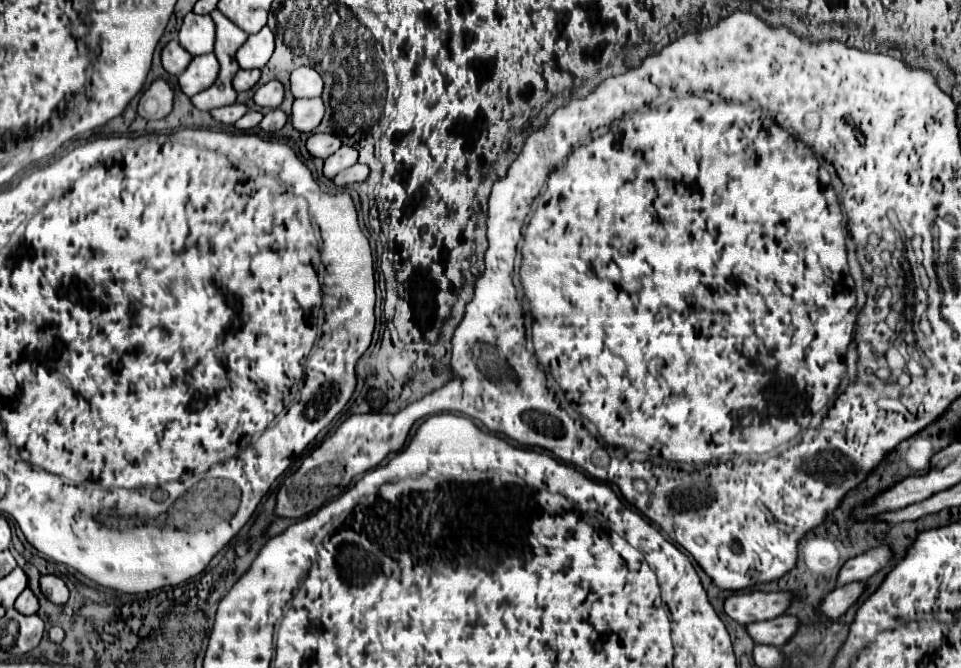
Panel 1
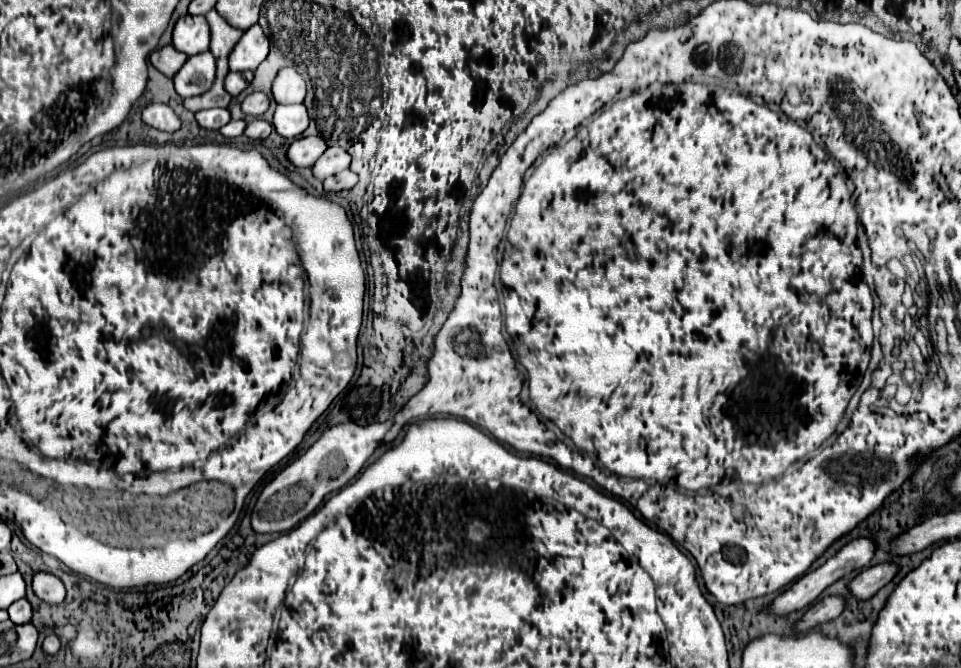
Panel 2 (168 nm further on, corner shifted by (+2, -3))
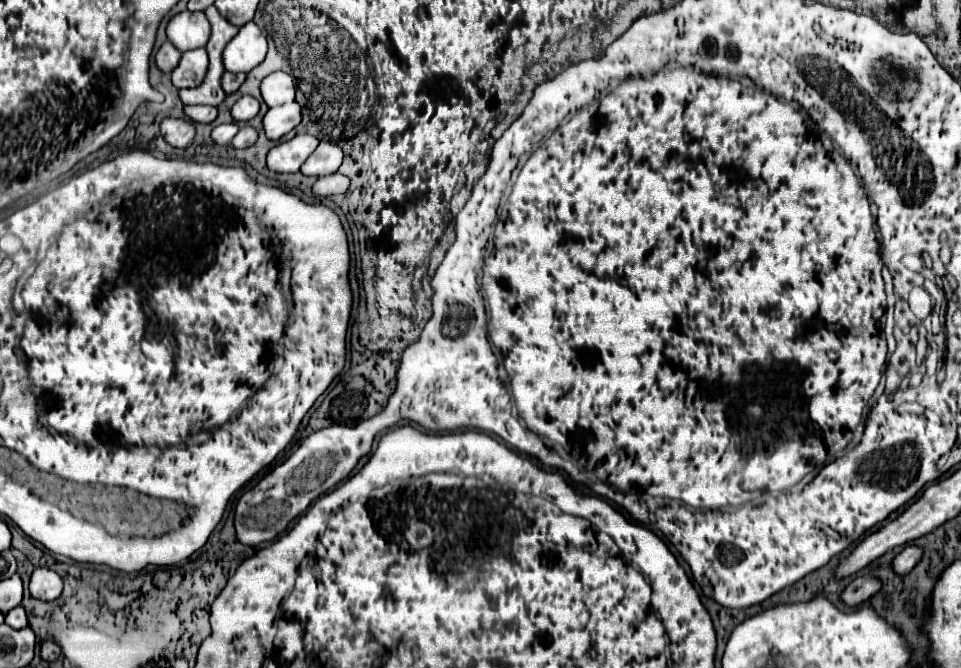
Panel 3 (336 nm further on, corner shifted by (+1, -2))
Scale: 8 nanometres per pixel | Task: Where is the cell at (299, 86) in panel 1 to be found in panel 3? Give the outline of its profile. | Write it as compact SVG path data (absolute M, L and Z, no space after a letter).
M283 71L271 73L261 83L261 95L269 107L291 103L295 101L295 81L289 73Z

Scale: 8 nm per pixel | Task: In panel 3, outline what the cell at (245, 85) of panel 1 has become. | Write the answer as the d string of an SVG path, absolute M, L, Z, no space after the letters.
M225 73L223 75L223 91L225 93L235 93L245 81L245 75L235 75L235 73Z

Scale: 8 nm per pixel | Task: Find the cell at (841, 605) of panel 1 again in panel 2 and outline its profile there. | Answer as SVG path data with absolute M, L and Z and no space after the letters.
M884 562L884 564L870 566L870 568L862 570L862 572L850 582L850 592L852 592L856 598L870 598L870 596L876 594L882 586L886 586L896 574L898 574L898 564L894 564L894 562Z

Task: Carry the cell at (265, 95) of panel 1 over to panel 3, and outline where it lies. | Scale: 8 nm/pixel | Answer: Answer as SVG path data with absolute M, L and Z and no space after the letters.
M251 95L241 97L241 99L233 105L233 109L231 109L231 115L233 115L233 119L235 119L237 123L239 123L239 121L249 121L249 119L253 119L257 113L259 113L259 101L257 101L255 97L251 97Z

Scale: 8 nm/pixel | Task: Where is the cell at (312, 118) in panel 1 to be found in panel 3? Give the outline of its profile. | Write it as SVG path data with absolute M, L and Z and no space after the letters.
M285 103L279 107L271 107L263 117L263 127L269 139L277 141L289 131L293 131L301 123L301 107L293 103Z

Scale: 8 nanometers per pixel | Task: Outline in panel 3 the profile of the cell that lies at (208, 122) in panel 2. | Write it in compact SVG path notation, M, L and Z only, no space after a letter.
M193 105L193 107L185 107L185 115L199 123L211 123L217 119L219 111L217 107L209 107L209 105Z

